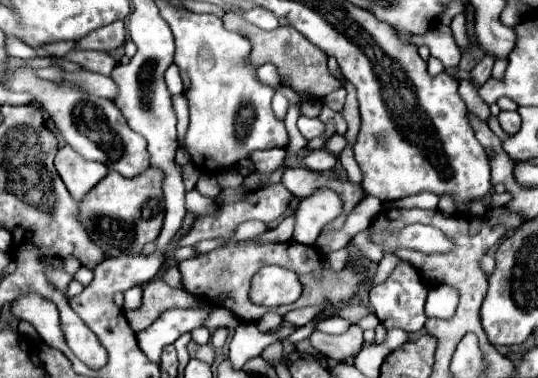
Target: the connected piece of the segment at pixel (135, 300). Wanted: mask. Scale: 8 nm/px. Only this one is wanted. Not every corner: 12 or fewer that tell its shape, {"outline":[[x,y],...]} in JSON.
{"outline":[[141,287],[127,289],[125,309],[135,309],[141,305]]}

